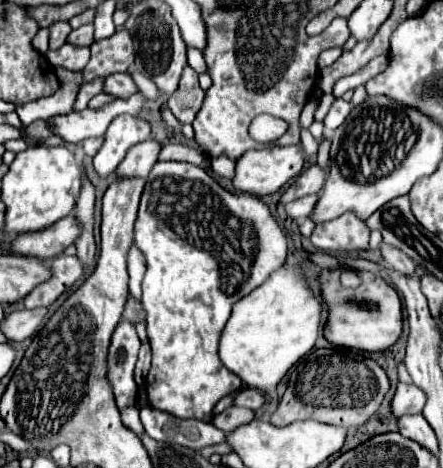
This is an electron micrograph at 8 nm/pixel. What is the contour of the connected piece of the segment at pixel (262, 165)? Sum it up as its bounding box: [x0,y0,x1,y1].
[233,143,305,197]

